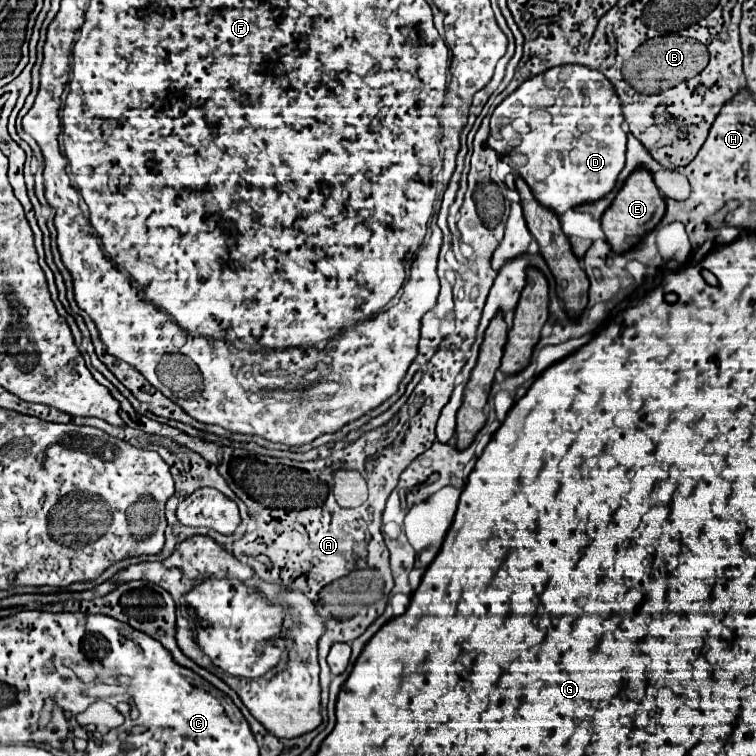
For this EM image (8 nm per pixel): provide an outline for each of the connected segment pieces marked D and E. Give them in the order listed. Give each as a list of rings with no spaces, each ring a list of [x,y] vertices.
[[[564,65],[564,67],[554,67],[550,71],[544,73],[544,77],[536,77],[532,79],[532,89],[534,91],[514,91],[512,95],[508,95],[492,113],[492,119],[490,119],[490,137],[488,137],[488,143],[492,149],[496,149],[496,153],[500,155],[502,161],[510,163],[510,167],[514,167],[514,171],[528,183],[528,187],[532,189],[534,197],[550,207],[552,211],[556,211],[558,215],[564,213],[566,209],[572,209],[576,205],[582,205],[582,203],[588,203],[588,201],[596,201],[600,197],[604,197],[606,193],[610,193],[614,189],[614,183],[618,179],[618,173],[622,171],[624,167],[624,151],[626,151],[626,133],[622,131],[622,109],[620,109],[620,101],[618,101],[618,95],[614,93],[614,87],[612,83],[598,71],[592,71],[588,67],[580,67],[580,65]]]
[[[644,167],[634,169],[632,175],[618,189],[618,195],[614,197],[612,205],[602,215],[602,231],[606,235],[606,241],[614,247],[614,251],[628,251],[630,247],[642,241],[644,233],[648,233],[658,225],[658,221],[664,215],[664,209],[666,209],[664,197],[660,197],[660,191],[654,185],[652,173]]]

